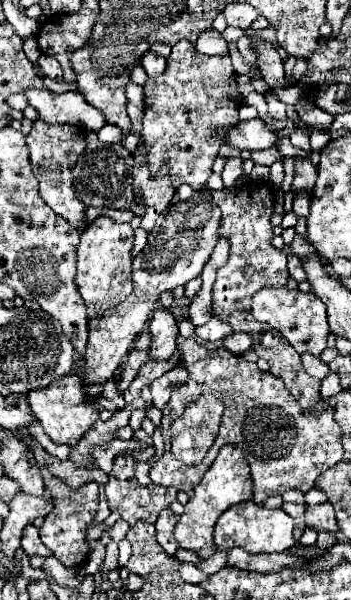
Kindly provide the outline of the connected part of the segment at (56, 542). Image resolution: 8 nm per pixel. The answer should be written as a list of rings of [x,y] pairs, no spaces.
[[[39,465],[39,469],[43,473],[45,489],[53,497],[53,511],[47,515],[43,527],[39,529],[41,541],[63,563],[75,563],[71,567],[66,566],[67,568],[79,567],[87,563],[87,555],[89,555],[89,543],[87,543],[87,537],[85,535],[87,535],[87,527],[93,521],[93,515],[97,511],[99,485],[95,481],[91,481],[91,483],[83,483],[79,489],[71,489],[61,479],[57,479],[55,475],[51,475],[51,471],[49,471],[47,465]]]

